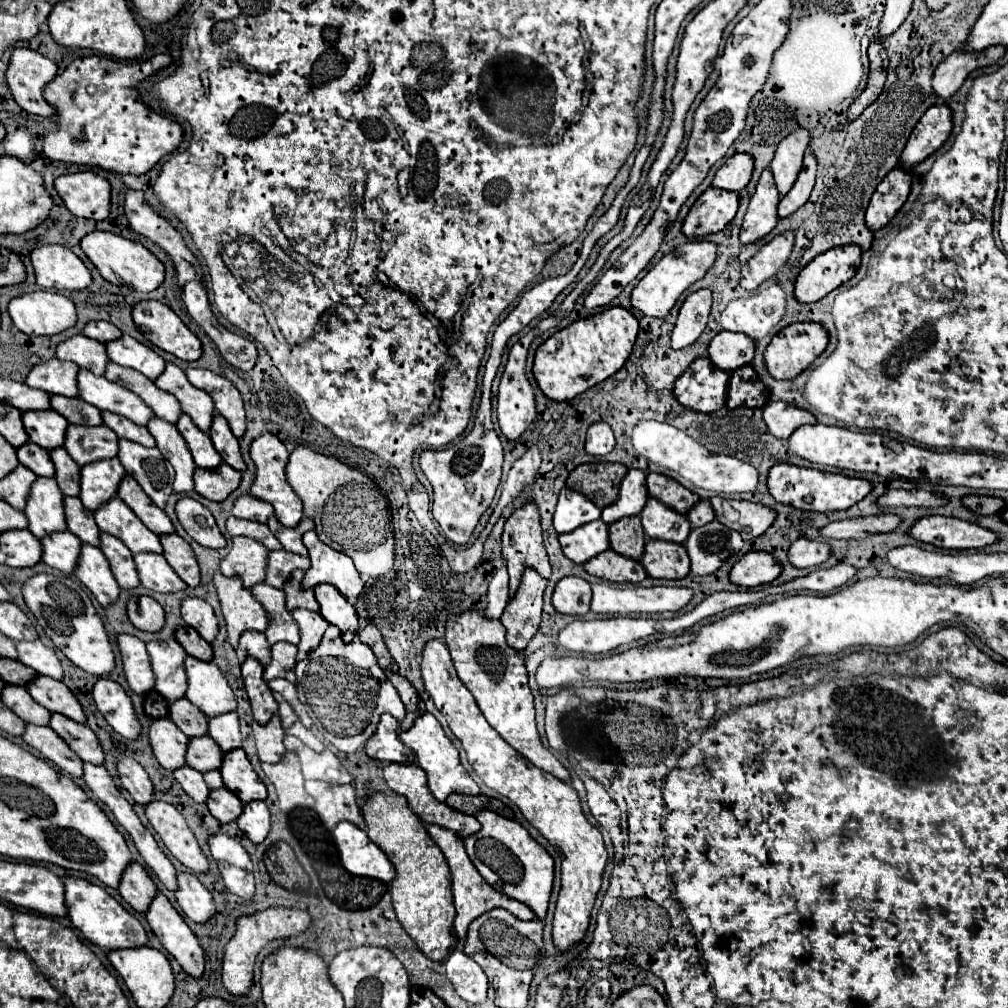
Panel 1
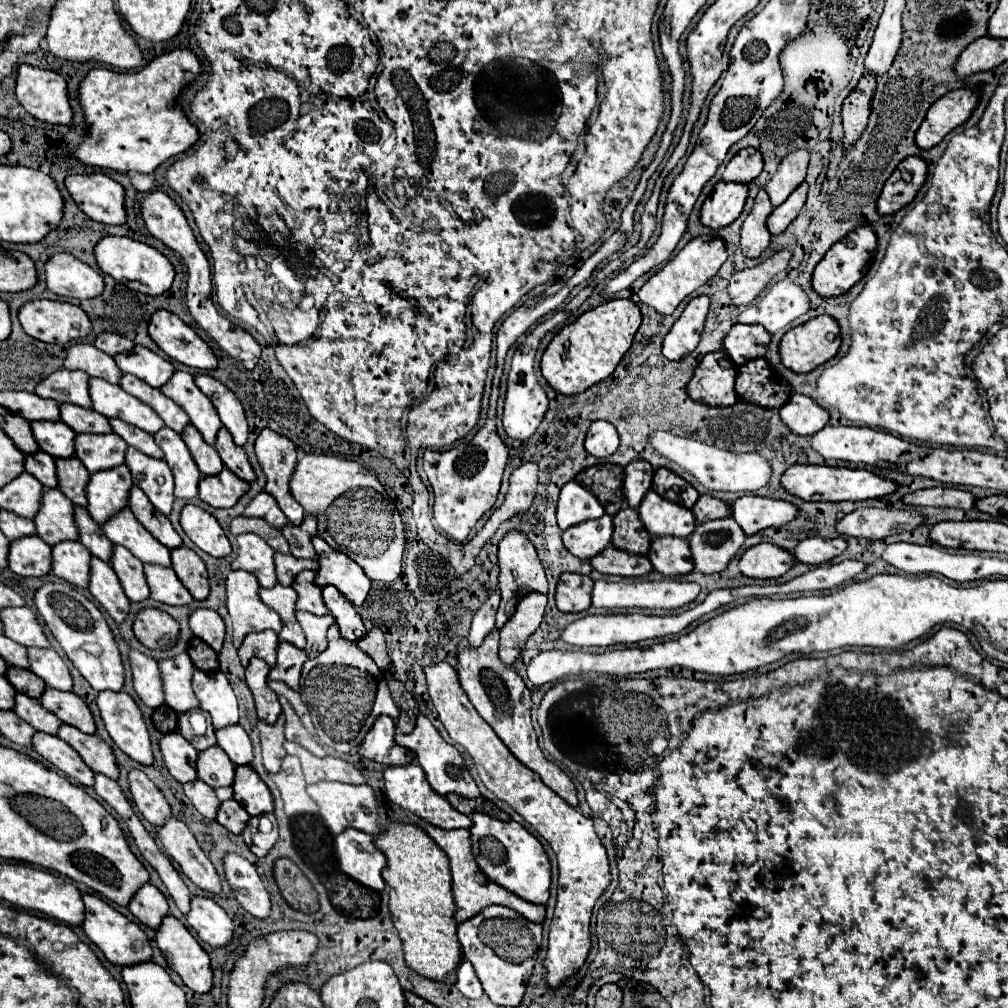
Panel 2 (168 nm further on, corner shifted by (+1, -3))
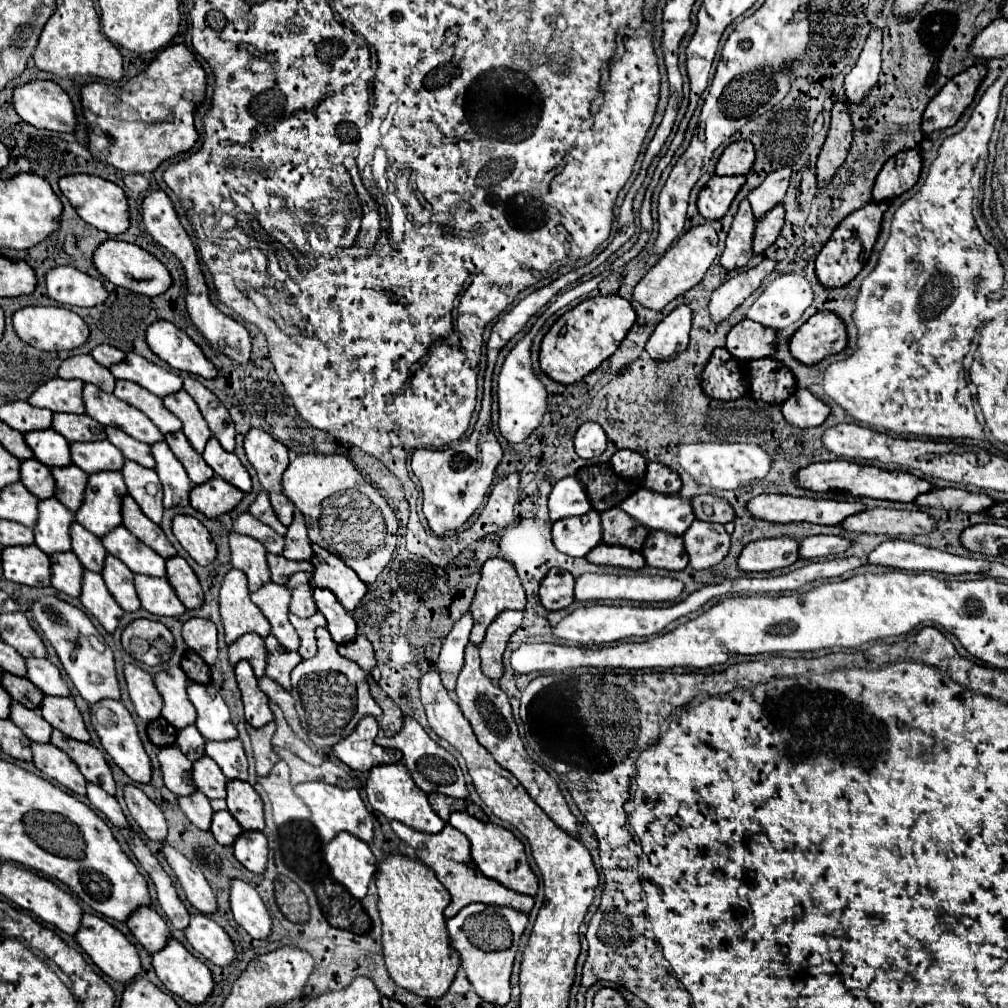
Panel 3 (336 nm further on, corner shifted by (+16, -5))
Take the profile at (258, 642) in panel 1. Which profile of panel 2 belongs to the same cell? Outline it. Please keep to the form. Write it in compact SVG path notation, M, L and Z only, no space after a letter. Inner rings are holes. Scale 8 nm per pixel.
M273 630L247 634L241 648L239 648L241 664L247 666L249 660L257 656L257 658L263 658L269 666L273 666L275 658L277 658L277 644L279 644L279 638Z

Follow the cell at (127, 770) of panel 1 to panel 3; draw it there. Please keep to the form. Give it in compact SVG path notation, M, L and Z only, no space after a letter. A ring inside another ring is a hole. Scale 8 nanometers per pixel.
M124 786L124 800L128 806L130 816L142 828L142 832L150 840L164 840L166 838L166 820L162 810L136 786Z

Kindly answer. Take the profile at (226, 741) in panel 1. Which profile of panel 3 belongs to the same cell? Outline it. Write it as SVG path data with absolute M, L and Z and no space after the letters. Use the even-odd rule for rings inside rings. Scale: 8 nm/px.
M238 738L228 740L228 742L206 742L206 754L220 766L220 770L224 772L228 780L248 778L246 754Z

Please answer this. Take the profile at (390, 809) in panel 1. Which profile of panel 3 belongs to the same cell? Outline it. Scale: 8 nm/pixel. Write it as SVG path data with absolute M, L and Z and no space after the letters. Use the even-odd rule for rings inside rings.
M398 852L386 854L378 862L376 888L378 888L378 896L380 896L378 910L380 910L380 918L382 918L382 952L384 952L384 960L386 960L390 978L398 986L402 986L406 990L414 990L420 996L440 998L450 988L454 974L460 966L458 954L450 948L446 920L442 914L444 908L450 904L448 890L440 884L436 874L432 874L432 870L428 870L428 866L424 866L416 858L410 858L410 856L398 854Z

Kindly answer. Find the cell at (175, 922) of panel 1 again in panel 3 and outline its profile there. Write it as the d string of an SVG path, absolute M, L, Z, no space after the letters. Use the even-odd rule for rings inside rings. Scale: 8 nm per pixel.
M168 938L166 946L158 952L152 954L152 966L156 970L156 976L160 978L160 982L176 996L180 996L182 1000L190 1002L190 1004L202 1004L210 992L212 992L212 974L206 968L206 964L202 964L196 956L192 956L176 938Z

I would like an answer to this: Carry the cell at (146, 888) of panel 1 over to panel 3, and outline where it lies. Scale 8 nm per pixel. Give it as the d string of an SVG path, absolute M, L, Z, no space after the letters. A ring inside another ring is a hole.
M146 904L136 908L136 912L128 916L126 926L136 936L136 940L146 950L150 950L150 954L154 950L160 950L166 944L166 938L170 936L168 924L160 918L160 914L152 906L146 906Z

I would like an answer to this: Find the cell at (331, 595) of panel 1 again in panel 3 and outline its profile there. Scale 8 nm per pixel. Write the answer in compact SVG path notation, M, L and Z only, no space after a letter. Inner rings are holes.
M314 588L314 600L316 600L318 610L328 620L326 628L332 634L332 640L336 644L352 642L352 638L356 638L356 622L352 620L352 616L348 616L348 612L336 600L336 596L330 590Z

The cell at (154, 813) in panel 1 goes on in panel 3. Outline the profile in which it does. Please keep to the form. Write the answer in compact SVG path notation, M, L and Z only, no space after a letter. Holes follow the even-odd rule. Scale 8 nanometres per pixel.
M164 842L164 846L162 846L162 854L164 854L166 862L170 864L172 872L176 874L180 886L184 888L188 902L198 912L212 914L216 910L216 896L214 896L210 884L206 882L204 874L200 872L200 868L194 866L188 858L184 858L184 854L180 854L180 850L176 850L174 846L168 846L168 842Z

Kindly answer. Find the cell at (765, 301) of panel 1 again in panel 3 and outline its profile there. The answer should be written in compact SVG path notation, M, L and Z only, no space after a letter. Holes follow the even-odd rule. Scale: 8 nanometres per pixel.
M784 274L766 286L766 290L748 308L746 318L774 330L788 328L802 316L812 300L812 288L804 278Z

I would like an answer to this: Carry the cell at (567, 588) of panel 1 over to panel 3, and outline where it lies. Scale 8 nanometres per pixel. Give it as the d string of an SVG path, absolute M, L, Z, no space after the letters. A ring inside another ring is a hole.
M552 568L540 584L540 602L546 610L564 610L574 602L574 576Z

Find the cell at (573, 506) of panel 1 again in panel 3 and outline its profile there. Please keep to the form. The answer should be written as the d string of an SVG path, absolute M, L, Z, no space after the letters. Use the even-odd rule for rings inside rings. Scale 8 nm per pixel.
M574 476L556 482L548 498L548 510L552 522L568 516L584 516L590 510L586 490Z

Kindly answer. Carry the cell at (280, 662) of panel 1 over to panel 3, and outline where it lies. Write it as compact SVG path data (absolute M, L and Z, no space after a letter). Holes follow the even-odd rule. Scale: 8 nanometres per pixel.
M270 634L266 638L266 650L268 650L268 666L266 666L266 676L278 682L282 688L290 690L290 672L298 662L302 660L298 652L288 652L284 650L278 640Z

